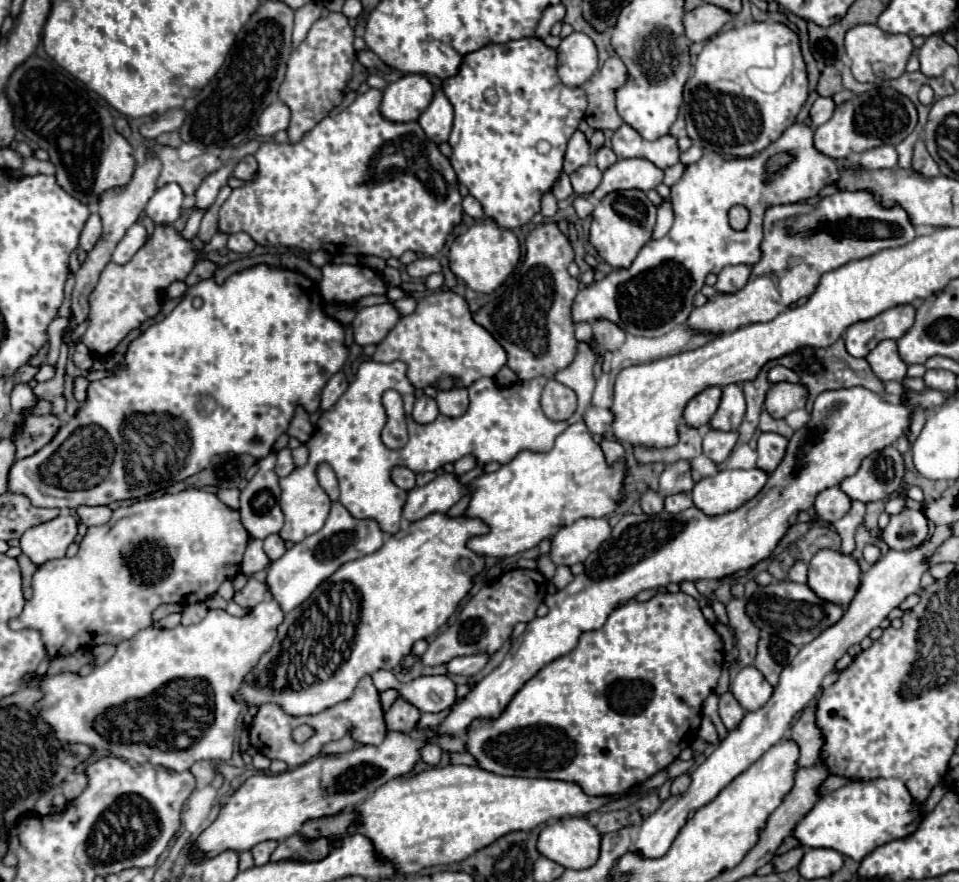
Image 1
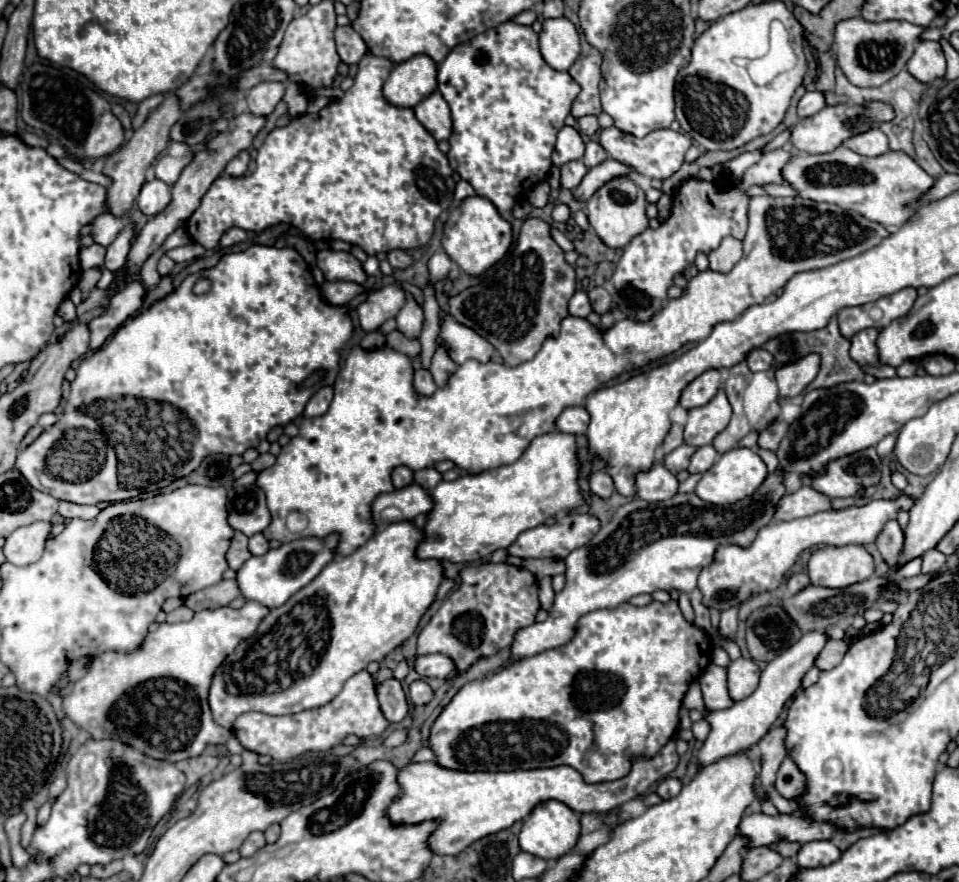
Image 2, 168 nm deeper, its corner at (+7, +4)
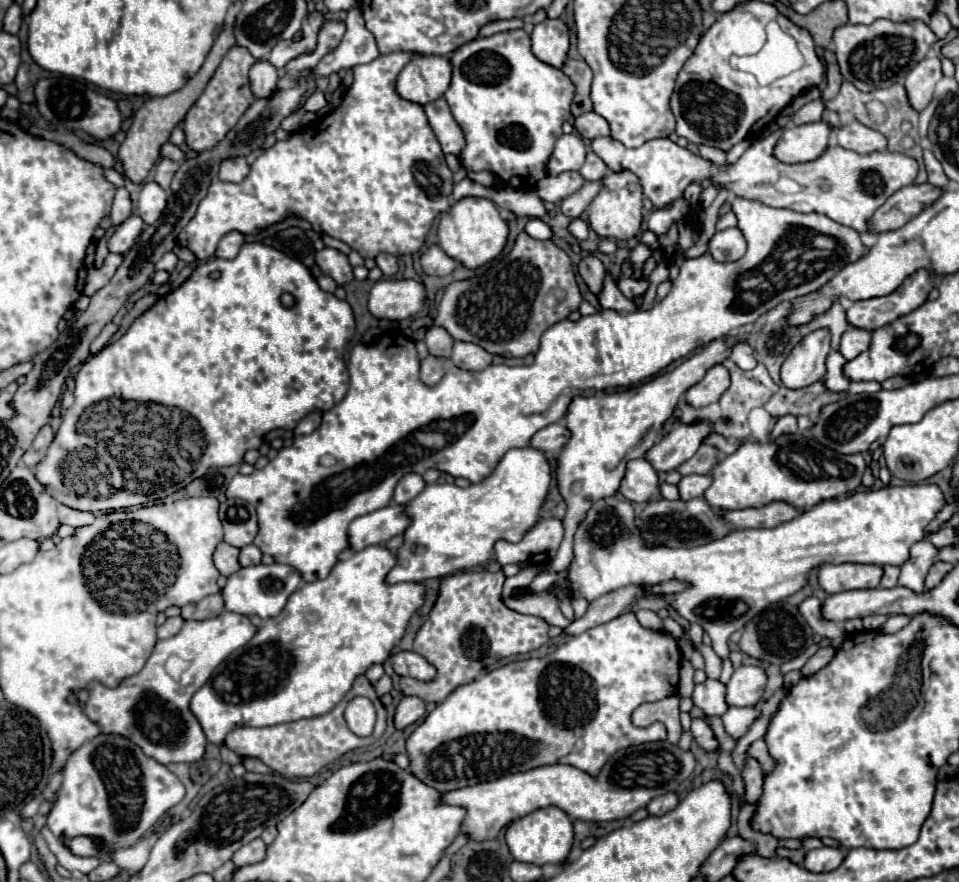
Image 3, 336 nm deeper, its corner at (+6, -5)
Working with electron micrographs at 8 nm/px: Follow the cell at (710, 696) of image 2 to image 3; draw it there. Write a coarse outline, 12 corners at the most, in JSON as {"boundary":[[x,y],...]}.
{"boundary":[[719,680],[697,684],[693,704],[707,716],[729,708]]}

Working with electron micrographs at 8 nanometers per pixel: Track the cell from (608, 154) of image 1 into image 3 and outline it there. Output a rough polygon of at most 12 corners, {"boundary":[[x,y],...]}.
{"boundary":[[589,150],[579,172],[585,180],[603,180],[609,168]]}

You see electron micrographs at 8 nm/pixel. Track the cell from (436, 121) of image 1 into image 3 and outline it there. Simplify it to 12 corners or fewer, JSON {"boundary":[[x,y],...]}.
{"boundary":[[445,98],[425,106],[443,152],[459,156],[465,138]]}

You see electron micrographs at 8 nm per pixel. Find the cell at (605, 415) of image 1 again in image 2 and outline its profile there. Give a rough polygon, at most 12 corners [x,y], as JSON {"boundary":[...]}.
{"boundary":[[568,407],[554,421],[560,433],[582,435],[590,417],[584,407]]}

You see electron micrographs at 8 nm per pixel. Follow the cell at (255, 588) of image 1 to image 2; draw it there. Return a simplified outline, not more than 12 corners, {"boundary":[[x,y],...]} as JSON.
{"boundary":[[234,579],[188,595],[184,605],[194,611],[216,609],[240,597]]}

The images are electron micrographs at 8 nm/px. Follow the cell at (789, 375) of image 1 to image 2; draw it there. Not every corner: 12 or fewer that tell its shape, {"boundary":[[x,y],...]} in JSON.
{"boundary":[[754,349],[746,355],[752,371],[768,371],[772,355],[766,349]]}

